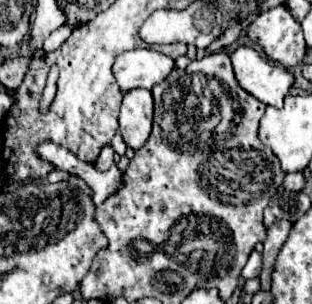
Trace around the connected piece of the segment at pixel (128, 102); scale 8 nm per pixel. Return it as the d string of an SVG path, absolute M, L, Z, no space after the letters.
M133 89L123 95L119 113L119 133L127 147L141 149L151 133L153 123L153 97L149 89Z

